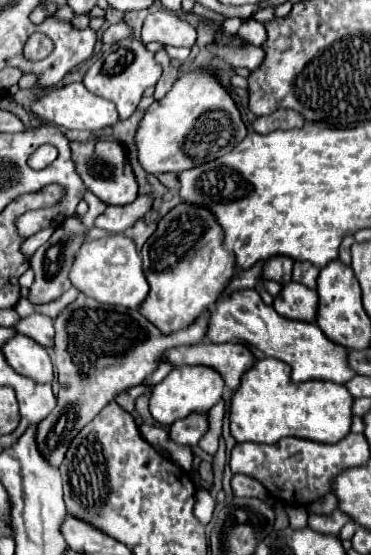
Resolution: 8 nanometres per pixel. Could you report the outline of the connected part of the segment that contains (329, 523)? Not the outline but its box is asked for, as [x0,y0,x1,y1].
[308,508,350,535]

